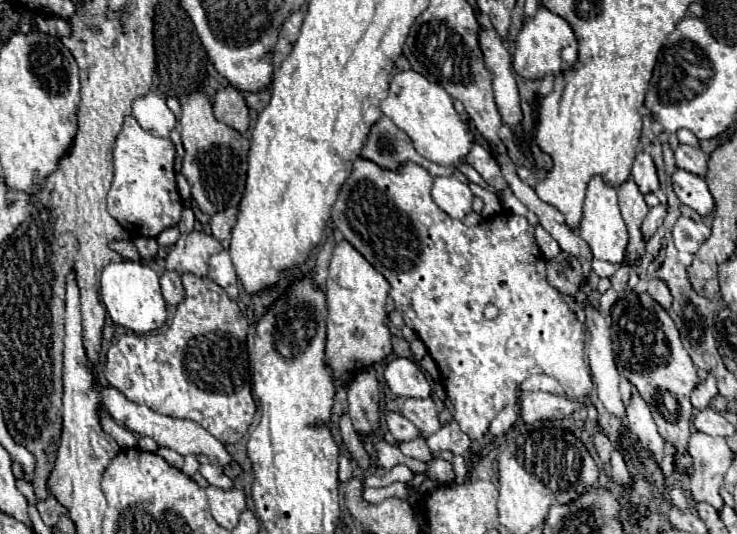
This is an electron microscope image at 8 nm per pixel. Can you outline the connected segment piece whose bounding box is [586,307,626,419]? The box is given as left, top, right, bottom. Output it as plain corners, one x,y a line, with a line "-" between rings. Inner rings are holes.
586,307
586,327
590,329
590,345
588,345
588,359
592,369
592,381
598,393
598,399
618,419
626,417
624,403
620,397
618,381
620,373
614,365
614,351
612,349
611,317
600,315
598,309

